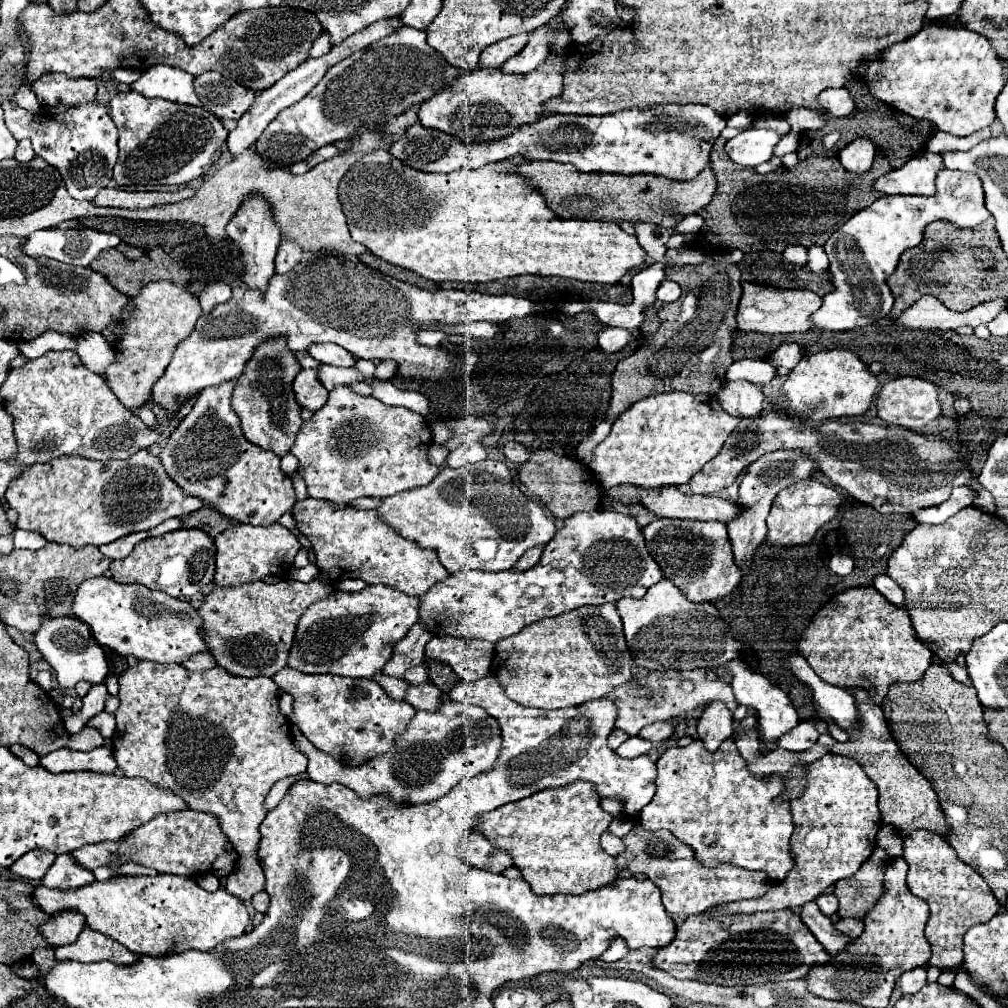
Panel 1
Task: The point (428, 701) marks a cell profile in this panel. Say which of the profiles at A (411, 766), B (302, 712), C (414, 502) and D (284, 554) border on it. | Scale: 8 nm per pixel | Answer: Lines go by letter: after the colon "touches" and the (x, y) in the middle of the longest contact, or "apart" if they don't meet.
A: touches (431, 711)
B: touches (411, 705)
C: apart
D: apart

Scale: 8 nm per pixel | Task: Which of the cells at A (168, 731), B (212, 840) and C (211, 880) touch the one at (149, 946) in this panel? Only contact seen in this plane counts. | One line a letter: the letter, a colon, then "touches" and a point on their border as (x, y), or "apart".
A: touches (233, 894)
B: touches (178, 875)
C: touches (204, 888)

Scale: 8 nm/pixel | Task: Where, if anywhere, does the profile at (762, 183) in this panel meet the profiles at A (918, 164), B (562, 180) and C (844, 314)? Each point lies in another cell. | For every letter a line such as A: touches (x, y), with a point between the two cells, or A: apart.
A: touches (878, 178)
B: touches (715, 189)
C: touches (850, 218)

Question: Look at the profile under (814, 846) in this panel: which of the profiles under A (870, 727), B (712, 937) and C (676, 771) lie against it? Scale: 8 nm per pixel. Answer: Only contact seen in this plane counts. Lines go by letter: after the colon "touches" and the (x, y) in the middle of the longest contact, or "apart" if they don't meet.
A: touches (867, 776)
B: touches (751, 913)
C: touches (789, 846)

